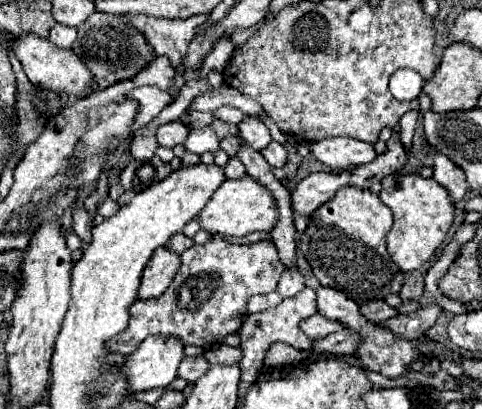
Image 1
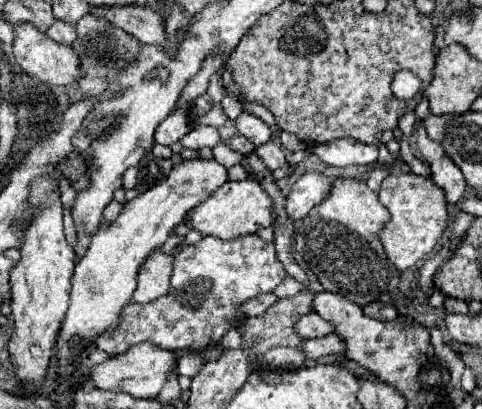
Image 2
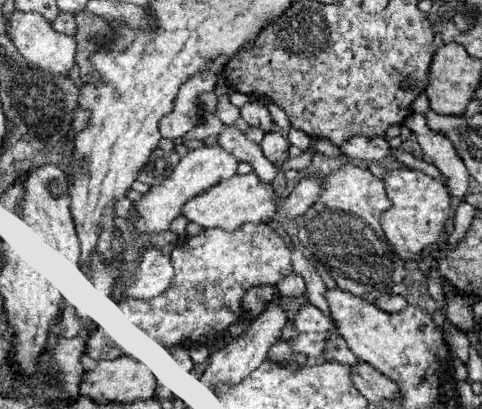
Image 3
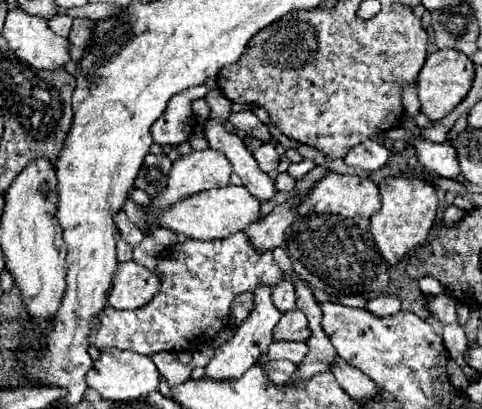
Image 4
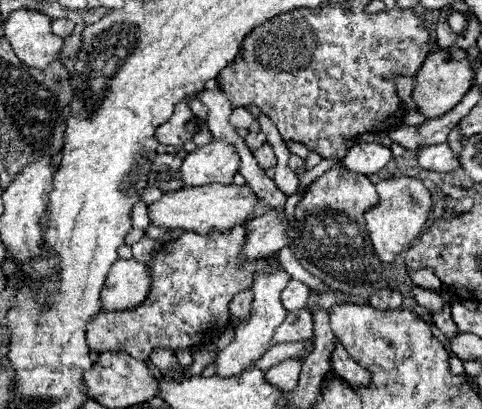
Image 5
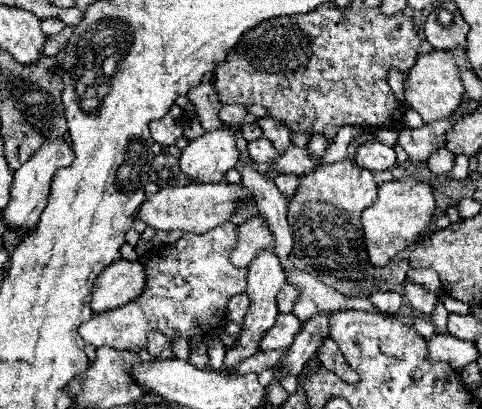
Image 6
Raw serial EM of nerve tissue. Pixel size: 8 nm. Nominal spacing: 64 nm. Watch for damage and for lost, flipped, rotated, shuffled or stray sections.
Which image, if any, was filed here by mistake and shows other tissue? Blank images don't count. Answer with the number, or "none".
none

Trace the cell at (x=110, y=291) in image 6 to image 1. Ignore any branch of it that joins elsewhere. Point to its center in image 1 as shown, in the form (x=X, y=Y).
(x=157, y=277)

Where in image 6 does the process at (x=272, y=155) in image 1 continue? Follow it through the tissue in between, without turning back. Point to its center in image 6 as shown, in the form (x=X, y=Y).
(x=263, y=151)

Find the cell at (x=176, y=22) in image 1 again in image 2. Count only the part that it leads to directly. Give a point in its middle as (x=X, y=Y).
(x=143, y=23)

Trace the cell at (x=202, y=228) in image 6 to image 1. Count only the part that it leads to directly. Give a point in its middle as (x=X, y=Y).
(x=242, y=206)

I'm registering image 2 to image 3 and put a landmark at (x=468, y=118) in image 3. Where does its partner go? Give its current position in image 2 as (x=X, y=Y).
(x=466, y=120)

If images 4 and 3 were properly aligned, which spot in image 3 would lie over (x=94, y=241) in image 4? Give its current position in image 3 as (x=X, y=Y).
(x=104, y=232)

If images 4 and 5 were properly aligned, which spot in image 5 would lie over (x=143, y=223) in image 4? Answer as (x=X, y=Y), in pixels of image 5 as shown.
(x=145, y=218)

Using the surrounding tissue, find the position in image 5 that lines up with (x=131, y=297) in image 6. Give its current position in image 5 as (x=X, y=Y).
(x=130, y=302)

